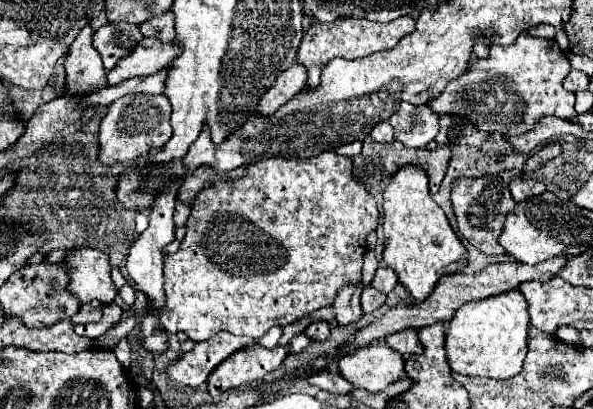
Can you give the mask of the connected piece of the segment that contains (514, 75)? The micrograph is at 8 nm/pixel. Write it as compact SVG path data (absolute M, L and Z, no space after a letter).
M528 33L516 41L516 45L492 45L486 59L472 57L472 69L448 83L448 89L436 101L430 103L438 115L456 113L466 115L478 129L502 135L520 135L532 129L538 117L554 115L570 119L574 111L574 93L562 87L562 81L570 73L570 61L562 53L556 41L538 39Z

